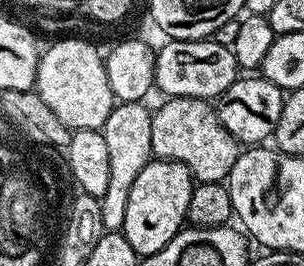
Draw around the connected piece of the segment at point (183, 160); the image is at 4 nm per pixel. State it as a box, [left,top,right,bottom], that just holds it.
[151,96,239,184]

